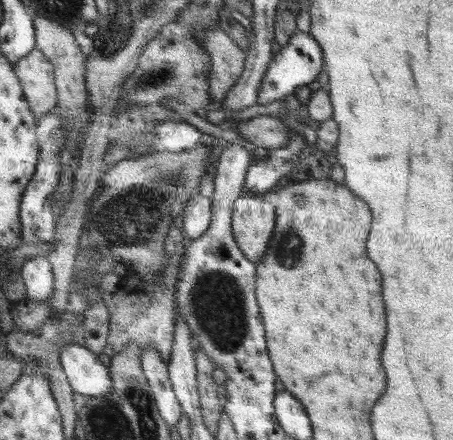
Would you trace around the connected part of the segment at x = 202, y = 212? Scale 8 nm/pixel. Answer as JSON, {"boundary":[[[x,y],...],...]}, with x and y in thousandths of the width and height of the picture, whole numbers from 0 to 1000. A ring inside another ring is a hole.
{"boundary":[[[426,443],[426,457],[408,475],[395,516],[411,539],[428,545],[459,520],[466,505],[466,452],[450,443]]]}

